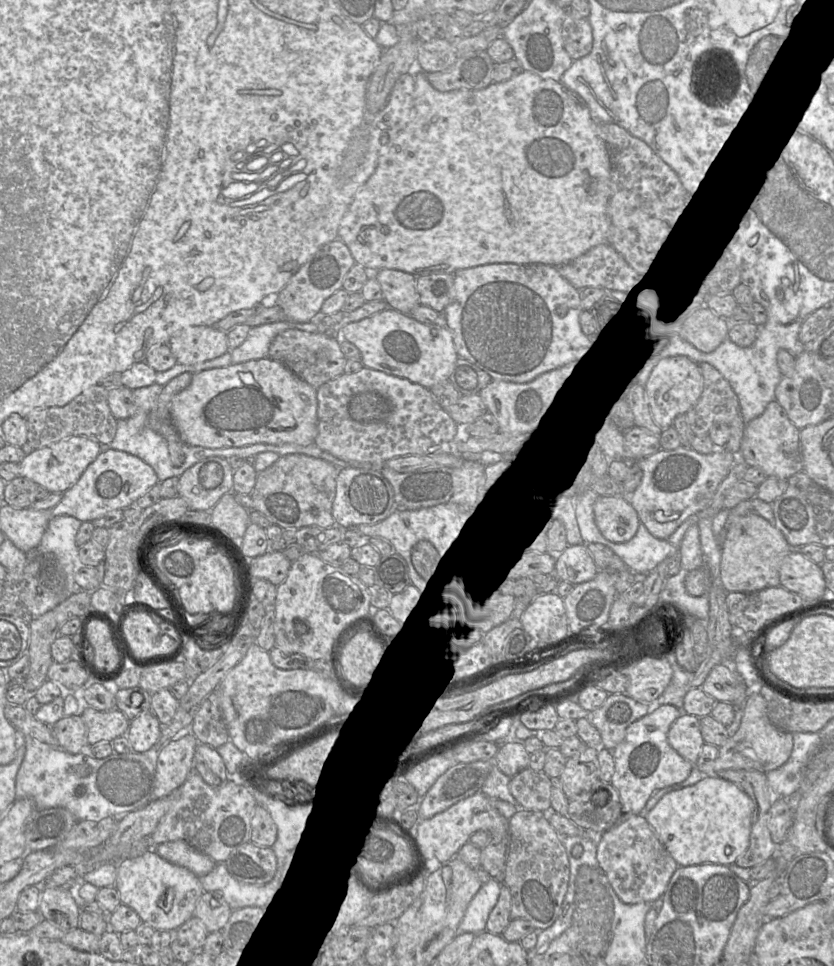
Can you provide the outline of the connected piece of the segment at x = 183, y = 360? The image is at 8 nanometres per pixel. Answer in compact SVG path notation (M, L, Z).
M191 326L175 334L168 345L178 364L196 365L229 351L227 332L214 326Z

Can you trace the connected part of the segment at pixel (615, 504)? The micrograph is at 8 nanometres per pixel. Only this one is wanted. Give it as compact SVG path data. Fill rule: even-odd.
M624 496L597 497L593 512L599 531L613 543L631 540L641 523L637 512Z

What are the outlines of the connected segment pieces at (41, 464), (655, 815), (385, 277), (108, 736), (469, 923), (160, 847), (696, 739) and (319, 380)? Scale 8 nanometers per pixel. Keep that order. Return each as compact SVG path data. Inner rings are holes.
M73 436L35 449L20 462L20 475L45 487L50 493L64 493L81 477L101 452L101 444L85 436Z
M707 775L698 783L664 795L648 813L641 813L678 866L712 863L730 866L745 853L750 843L753 802L735 783Z
M381 269L375 275L389 308L403 314L411 314L420 304L416 289L416 277L396 269Z
M87 707L81 718L87 727L89 745L111 742L121 735L126 735L130 724L130 720L118 708L100 711Z
M491 879L483 883L470 901L466 912L457 928L457 935L463 933L479 934L486 929L489 914L496 905L502 881Z
M183 840L158 844L154 851L170 863L184 867L198 877L203 877L213 870L216 862Z
M681 710L681 716L671 725L667 740L670 746L684 759L696 766L705 744L700 731L700 718Z
M287 329L278 334L270 344L269 358L283 363L299 378L315 389L344 373L347 358L341 351L340 339L299 329Z

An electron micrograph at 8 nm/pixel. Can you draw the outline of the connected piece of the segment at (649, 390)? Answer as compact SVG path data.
M670 356L660 360L645 384L645 392L655 423L661 429L673 425L678 415L686 414L693 408L703 392L704 379L698 363L686 356Z

